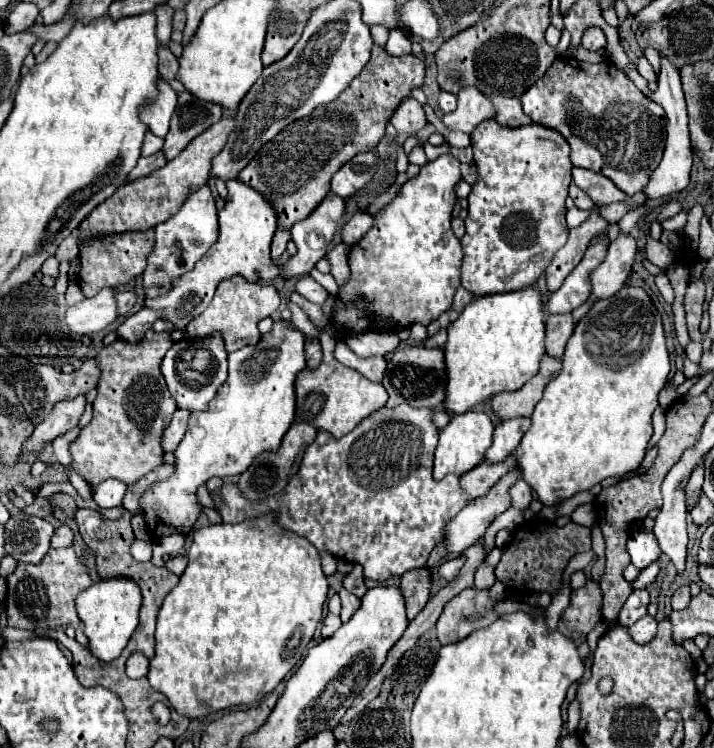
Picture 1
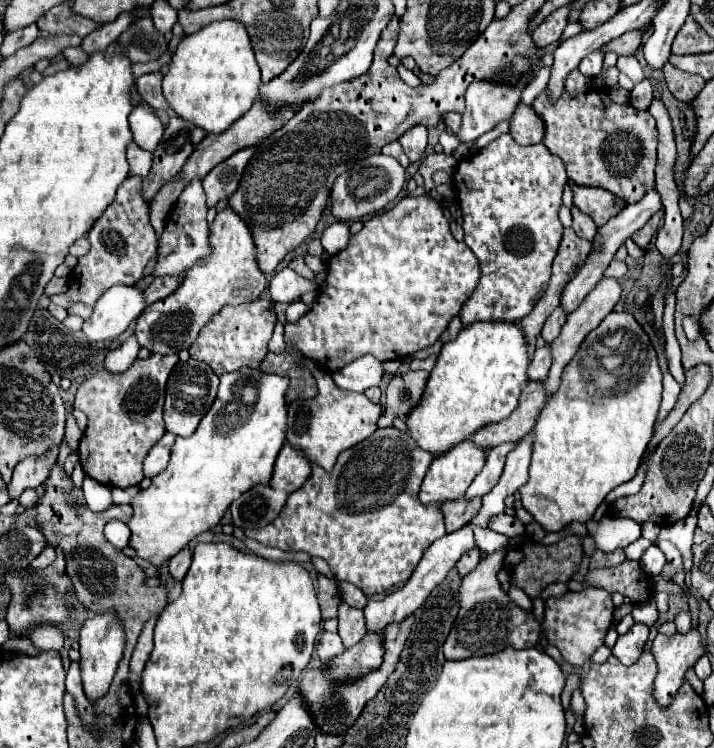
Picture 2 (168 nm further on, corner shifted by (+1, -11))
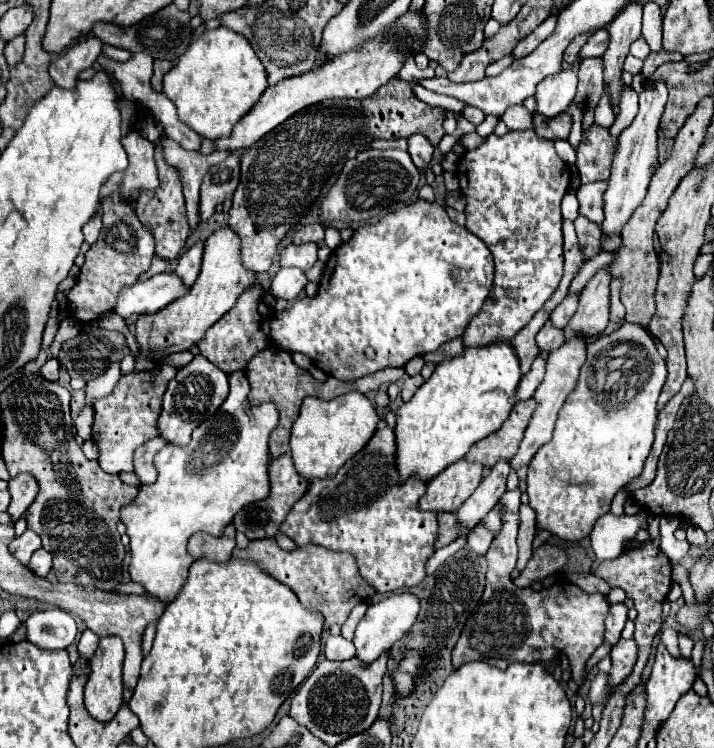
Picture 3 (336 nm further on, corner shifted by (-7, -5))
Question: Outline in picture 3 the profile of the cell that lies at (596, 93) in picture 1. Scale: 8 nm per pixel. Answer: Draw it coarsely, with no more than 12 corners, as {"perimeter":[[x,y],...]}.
{"perimeter":[[592,125],[578,149],[582,183],[608,181],[616,139]]}

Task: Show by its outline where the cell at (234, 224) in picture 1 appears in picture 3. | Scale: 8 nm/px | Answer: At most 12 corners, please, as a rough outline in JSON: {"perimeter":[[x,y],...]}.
{"perimeter":[[238,235],[206,241],[190,293],[136,321],[134,371],[196,345],[256,283]]}

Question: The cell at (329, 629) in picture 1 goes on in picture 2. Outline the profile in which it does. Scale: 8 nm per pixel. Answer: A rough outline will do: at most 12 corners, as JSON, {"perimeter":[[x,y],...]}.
{"perimeter":[[324,631],[316,651],[322,661],[344,651],[338,633]]}

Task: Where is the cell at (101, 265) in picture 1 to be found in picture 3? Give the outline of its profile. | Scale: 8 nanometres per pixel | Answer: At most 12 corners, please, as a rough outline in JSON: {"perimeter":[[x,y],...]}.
{"perimeter":[[104,199],[68,313],[92,323],[150,269],[154,237]]}

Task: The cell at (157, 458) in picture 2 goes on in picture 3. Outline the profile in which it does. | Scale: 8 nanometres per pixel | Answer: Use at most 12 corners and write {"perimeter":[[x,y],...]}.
{"perimeter":[[150,439],[134,453],[134,473],[152,485],[158,473],[152,459],[166,441]]}

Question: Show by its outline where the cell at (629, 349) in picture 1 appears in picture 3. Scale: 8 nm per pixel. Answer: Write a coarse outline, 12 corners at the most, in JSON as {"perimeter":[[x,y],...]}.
{"perimeter":[[622,323],[588,345],[528,465],[536,527],[588,537],[642,473],[666,363]]}

